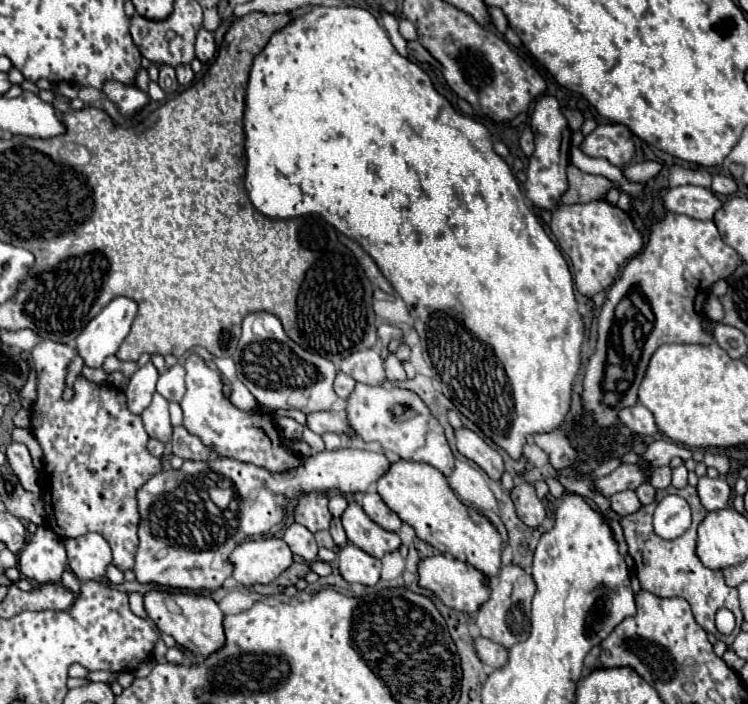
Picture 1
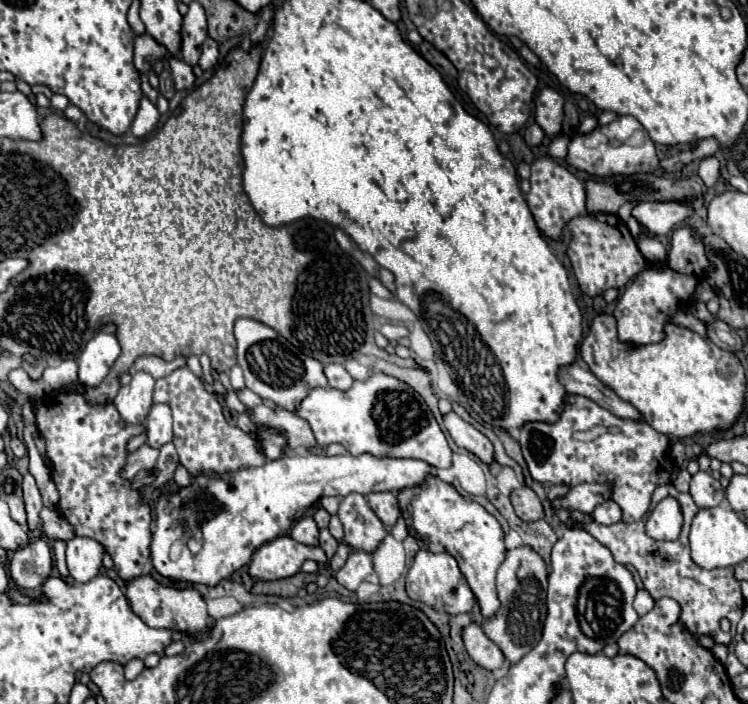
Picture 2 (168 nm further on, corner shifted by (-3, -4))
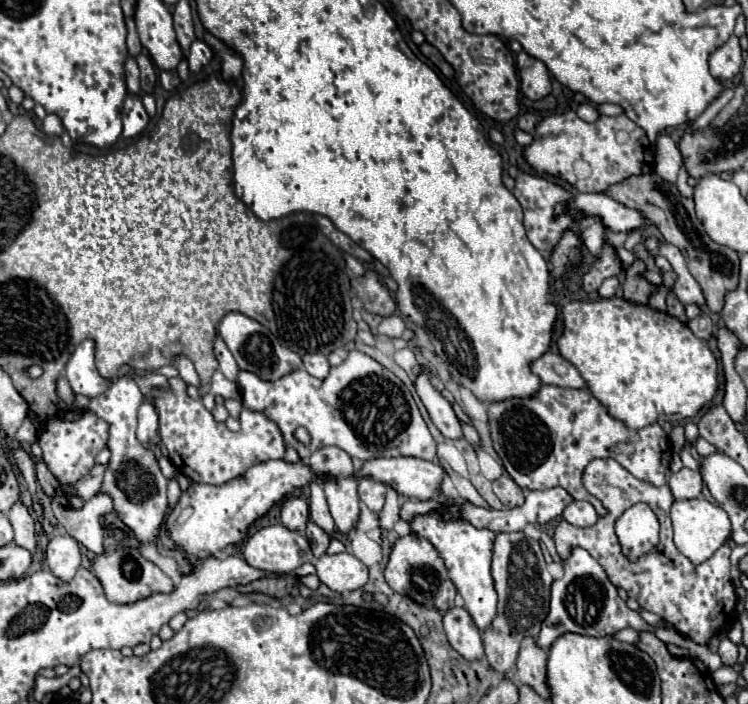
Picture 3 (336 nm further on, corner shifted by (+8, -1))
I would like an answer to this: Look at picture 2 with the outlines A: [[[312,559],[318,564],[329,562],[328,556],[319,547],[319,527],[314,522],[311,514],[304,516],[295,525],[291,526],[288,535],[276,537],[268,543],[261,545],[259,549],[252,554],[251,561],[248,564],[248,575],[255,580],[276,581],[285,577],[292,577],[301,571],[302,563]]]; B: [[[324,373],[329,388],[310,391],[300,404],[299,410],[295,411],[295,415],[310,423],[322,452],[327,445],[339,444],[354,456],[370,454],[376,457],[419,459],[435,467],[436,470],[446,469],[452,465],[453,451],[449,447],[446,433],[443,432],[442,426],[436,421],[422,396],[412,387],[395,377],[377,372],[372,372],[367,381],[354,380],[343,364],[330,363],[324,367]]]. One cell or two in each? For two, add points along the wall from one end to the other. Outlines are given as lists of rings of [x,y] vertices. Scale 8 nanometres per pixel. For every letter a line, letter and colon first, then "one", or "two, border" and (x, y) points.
A: two, border (287, 535), (304, 545), (318, 546)
B: two, border (355, 380), (346, 390), (329, 388)

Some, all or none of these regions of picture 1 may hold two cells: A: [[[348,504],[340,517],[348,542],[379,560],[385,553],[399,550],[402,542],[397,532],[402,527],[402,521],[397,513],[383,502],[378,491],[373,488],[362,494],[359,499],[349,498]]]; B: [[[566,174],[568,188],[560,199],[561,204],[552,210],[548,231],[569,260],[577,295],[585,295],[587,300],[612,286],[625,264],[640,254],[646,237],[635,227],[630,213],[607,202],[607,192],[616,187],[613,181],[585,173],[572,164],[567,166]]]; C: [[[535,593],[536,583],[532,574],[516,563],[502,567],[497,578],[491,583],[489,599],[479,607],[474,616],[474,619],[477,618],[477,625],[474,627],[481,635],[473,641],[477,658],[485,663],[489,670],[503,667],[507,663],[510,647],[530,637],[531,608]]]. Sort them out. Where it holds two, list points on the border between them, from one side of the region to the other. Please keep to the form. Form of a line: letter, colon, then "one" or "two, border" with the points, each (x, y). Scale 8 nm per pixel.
A: two, border (359, 499), (359, 504), (373, 520), (380, 526), (396, 532)
B: two, border (605, 200), (598, 199), (584, 203), (561, 203)
C: two, border (480, 637), (490, 638), (507, 650)

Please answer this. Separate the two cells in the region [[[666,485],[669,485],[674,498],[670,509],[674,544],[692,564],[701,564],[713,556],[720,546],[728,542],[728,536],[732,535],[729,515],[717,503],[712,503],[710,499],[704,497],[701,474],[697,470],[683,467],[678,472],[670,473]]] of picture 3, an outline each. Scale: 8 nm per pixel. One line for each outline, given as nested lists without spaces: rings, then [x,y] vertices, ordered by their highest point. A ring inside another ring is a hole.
[[[686,467],[678,472],[670,473],[666,485],[669,485],[671,494],[676,500],[700,498],[703,494],[703,483],[699,471]]]
[[[703,494],[700,498],[674,499],[670,509],[670,517],[675,546],[695,565],[701,564],[713,556],[713,553],[720,546],[728,542],[728,536],[732,535],[732,525],[727,512],[717,503],[706,499]]]

